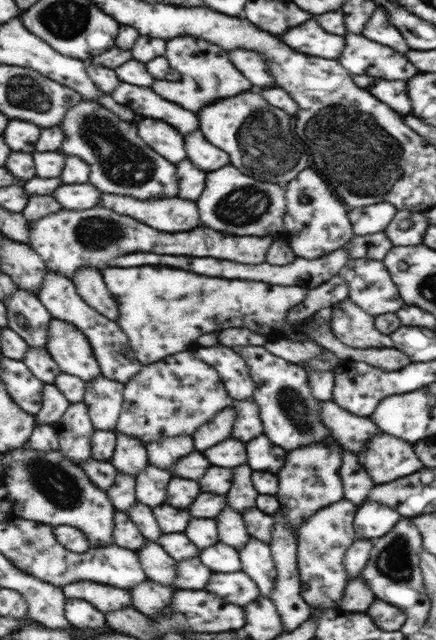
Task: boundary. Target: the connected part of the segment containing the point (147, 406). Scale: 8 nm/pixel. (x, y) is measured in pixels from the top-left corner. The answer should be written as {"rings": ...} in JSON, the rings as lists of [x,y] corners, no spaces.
{"rings":[[[183,351],[159,362],[143,365],[124,384],[124,401],[116,432],[137,438],[143,446],[161,438],[192,437],[199,426],[211,422],[217,412],[231,406],[231,398],[217,371],[199,360],[192,351]]]}

